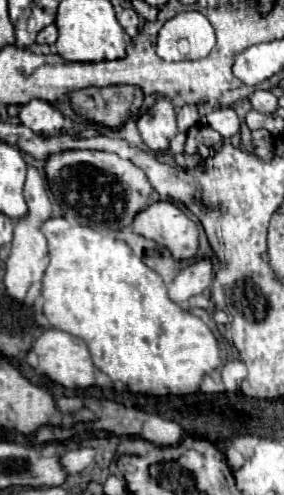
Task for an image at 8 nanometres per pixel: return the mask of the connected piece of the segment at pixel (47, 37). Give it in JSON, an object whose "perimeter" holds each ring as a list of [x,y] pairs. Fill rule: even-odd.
{"perimeter":[[[48,25],[48,27],[44,27],[44,29],[38,33],[36,43],[46,43],[46,45],[52,45],[52,43],[56,41],[56,37],[58,37],[56,25]]]}

